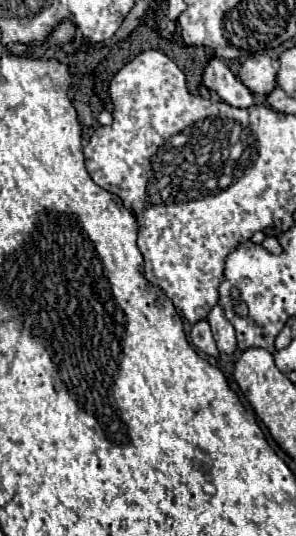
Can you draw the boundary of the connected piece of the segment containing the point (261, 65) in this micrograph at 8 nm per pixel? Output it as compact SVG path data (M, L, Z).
M254 55L242 63L240 81L258 95L268 95L274 91L276 81L274 73L278 73L278 61L268 55Z

